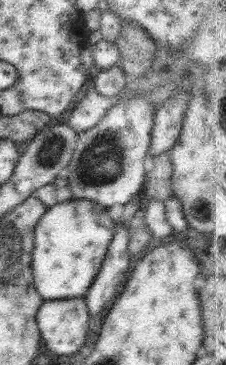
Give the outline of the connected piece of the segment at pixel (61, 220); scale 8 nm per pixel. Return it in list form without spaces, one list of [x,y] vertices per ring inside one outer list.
[[[86,199],[55,202],[46,210],[35,226],[35,251],[31,264],[34,285],[44,301],[85,297],[107,255],[116,225],[109,217],[107,206]]]

